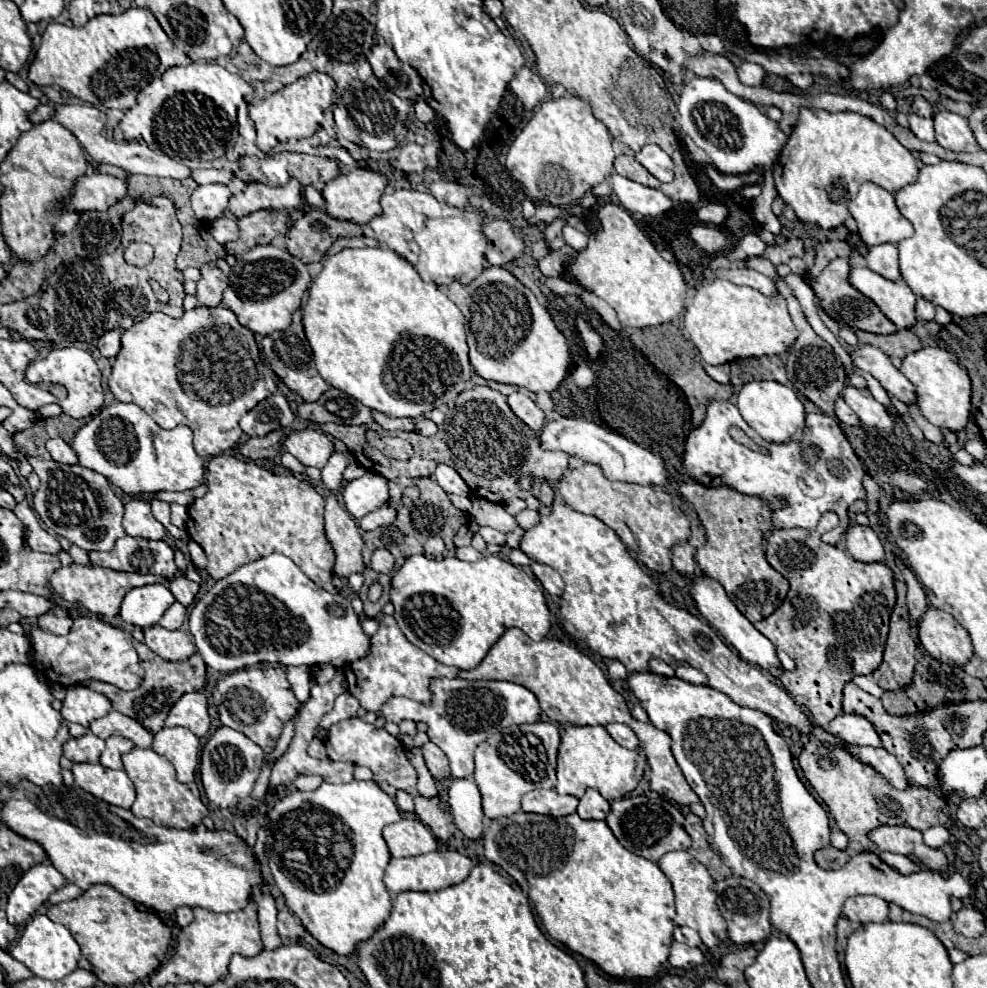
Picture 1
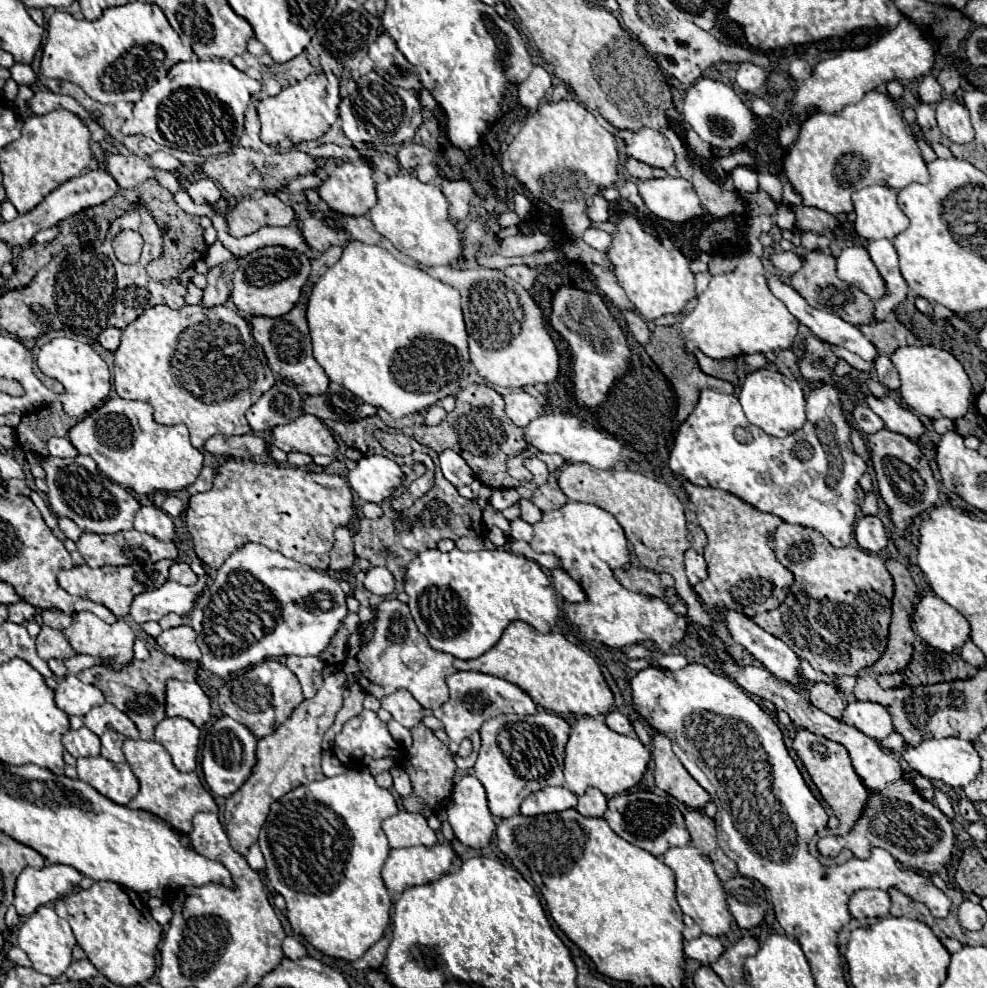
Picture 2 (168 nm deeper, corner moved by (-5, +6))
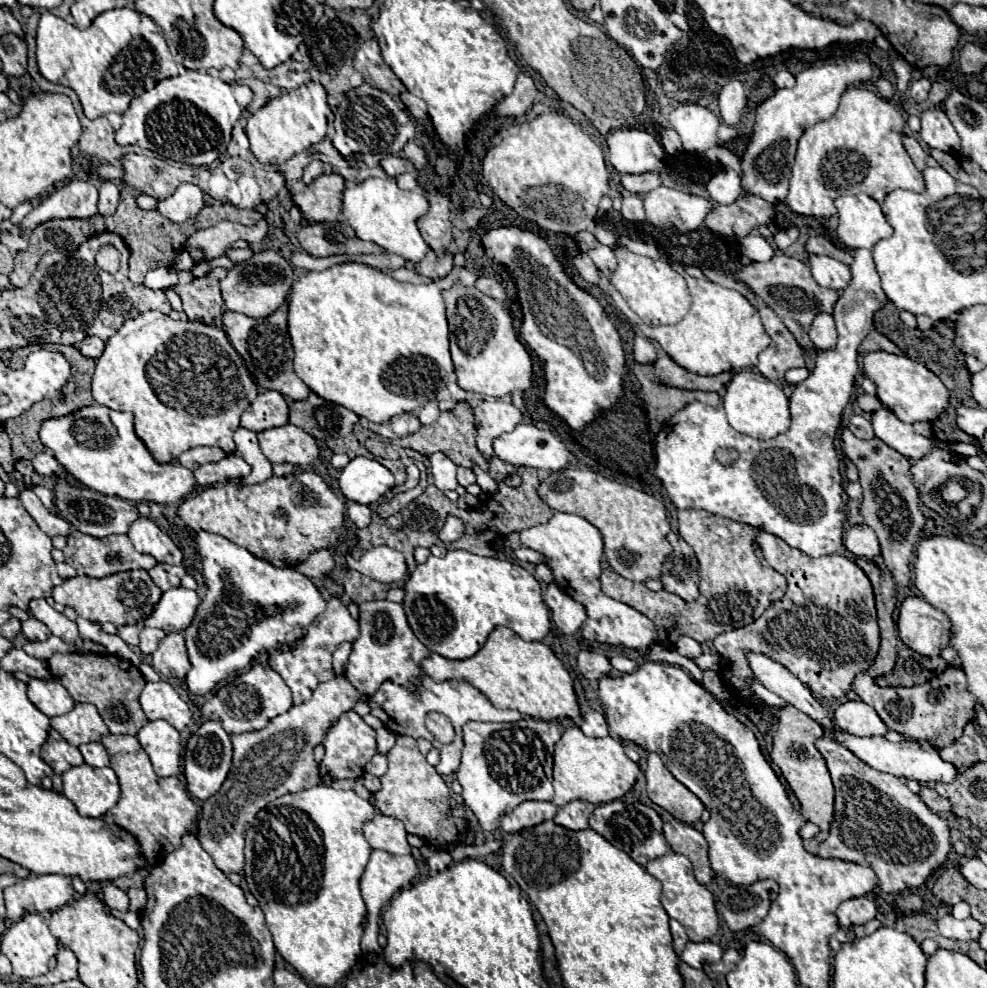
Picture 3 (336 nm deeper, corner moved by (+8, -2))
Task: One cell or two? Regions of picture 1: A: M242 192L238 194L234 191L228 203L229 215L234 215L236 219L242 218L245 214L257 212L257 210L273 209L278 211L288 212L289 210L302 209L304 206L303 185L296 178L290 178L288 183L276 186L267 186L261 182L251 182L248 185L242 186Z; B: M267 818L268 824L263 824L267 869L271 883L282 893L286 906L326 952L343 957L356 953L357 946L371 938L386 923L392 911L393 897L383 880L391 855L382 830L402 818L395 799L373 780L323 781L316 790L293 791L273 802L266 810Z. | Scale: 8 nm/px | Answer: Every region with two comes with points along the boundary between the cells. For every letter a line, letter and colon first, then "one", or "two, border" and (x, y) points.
A: one
B: one

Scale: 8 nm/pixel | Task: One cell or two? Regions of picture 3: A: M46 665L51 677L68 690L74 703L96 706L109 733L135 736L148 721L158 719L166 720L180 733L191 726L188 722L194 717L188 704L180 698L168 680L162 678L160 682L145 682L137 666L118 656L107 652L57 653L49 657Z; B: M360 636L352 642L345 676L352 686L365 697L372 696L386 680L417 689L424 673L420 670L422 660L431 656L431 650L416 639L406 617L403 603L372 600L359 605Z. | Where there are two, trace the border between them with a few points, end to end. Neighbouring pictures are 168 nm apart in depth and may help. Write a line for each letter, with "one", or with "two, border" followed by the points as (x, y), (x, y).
A: two, border (146, 682), (139, 693), (138, 700), (143, 714), (148, 720)
B: one

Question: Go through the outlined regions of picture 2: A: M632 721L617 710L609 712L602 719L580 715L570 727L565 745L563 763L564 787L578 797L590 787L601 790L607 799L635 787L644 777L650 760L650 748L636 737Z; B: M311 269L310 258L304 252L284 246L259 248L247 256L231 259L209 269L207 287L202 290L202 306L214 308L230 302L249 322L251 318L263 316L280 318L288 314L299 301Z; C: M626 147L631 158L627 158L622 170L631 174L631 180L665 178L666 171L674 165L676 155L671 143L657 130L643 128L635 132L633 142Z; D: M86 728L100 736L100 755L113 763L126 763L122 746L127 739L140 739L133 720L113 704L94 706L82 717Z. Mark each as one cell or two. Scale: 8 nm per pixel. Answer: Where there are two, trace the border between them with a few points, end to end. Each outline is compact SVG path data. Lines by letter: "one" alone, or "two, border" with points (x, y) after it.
A: two, border (603, 718), (614, 731), (635, 737)
B: two, border (236, 259), (237, 266), (231, 275), (230, 301)
C: two, border (631, 158), (634, 157), (655, 167), (661, 167), (665, 171)
D: two, border (100, 737), (105, 731), (112, 728), (120, 731), (128, 738)

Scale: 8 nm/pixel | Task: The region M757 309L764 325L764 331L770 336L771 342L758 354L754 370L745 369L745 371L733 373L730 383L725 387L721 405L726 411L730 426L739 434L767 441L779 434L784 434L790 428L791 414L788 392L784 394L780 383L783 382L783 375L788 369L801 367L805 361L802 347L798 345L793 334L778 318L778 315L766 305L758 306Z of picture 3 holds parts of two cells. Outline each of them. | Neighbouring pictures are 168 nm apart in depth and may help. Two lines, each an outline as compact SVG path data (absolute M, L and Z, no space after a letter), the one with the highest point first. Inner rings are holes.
M762 305L757 309L764 331L770 336L771 342L758 354L754 370L771 382L782 383L783 375L788 369L795 369L804 364L803 349L769 306Z
M751 369L735 371L729 382L725 387L721 405L723 405L728 422L734 430L737 430L739 434L763 441L788 431L791 424L789 397L788 392L784 394L784 390L780 388L782 386L780 382L771 382L765 379L759 371Z

